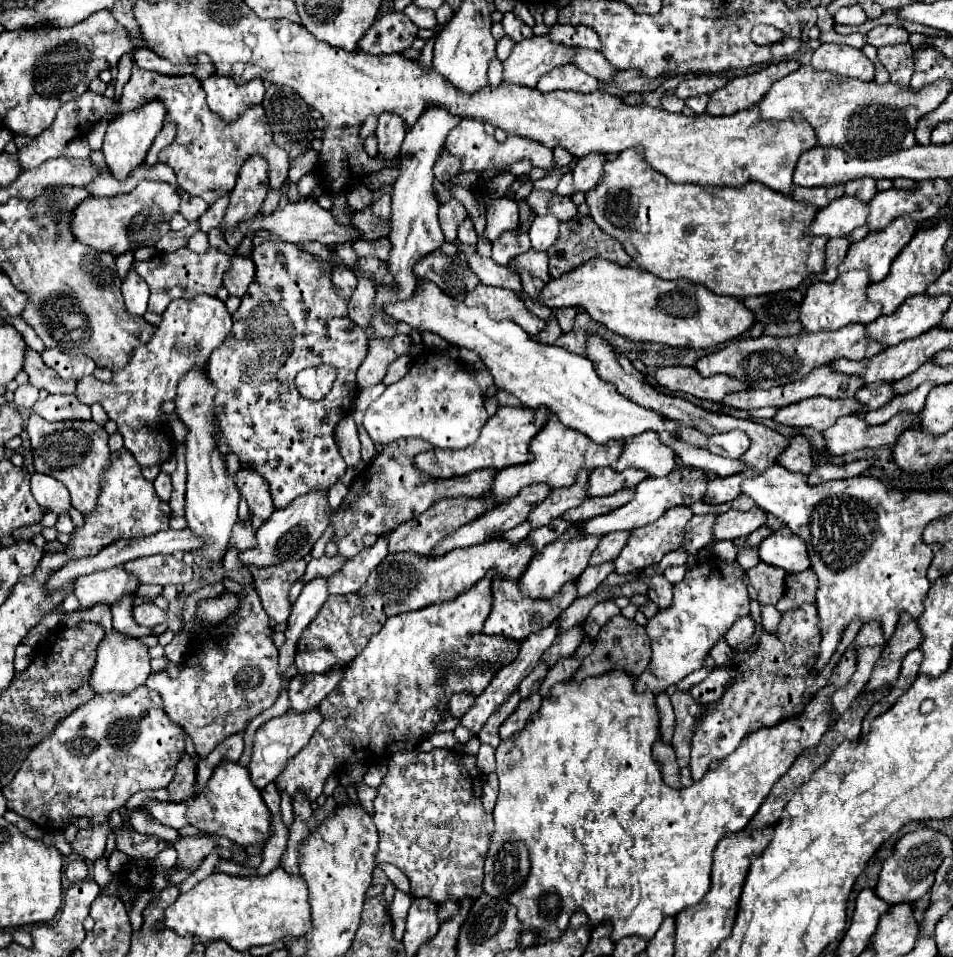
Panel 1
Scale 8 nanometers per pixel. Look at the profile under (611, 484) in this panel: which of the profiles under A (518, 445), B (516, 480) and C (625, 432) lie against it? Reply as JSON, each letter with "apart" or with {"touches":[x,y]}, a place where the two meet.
{"A":"apart","B":{"touches":[602,466]},"C":"apart"}

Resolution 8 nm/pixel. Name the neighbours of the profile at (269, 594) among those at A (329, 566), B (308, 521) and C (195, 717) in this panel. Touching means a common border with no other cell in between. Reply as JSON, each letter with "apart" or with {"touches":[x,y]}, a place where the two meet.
{"A":{"touches":[304,572]},"B":{"touches":[275,564]},"C":{"touches":[260,600]}}

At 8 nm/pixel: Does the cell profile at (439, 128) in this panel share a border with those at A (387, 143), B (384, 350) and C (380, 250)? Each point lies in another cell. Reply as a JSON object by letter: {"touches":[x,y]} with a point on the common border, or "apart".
{"A":{"touches":[402,141]},"B":{"touches":[385,339]},"C":{"touches":[390,249]}}

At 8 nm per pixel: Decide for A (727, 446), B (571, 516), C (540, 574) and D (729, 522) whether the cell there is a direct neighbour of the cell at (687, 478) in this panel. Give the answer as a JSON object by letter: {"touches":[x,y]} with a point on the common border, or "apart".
{"A":"apart","B":{"touches":[613,509]},"C":{"touches":[589,534]},"D":"apart"}

